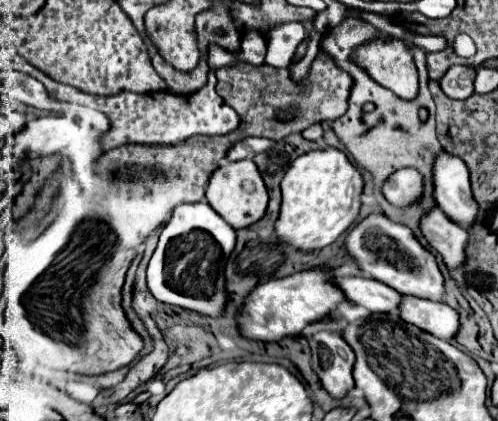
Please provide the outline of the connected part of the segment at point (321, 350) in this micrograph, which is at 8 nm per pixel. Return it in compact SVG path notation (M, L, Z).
M318 331L310 339L312 369L324 383L324 389L334 399L344 399L354 387L352 365L354 351L340 333Z

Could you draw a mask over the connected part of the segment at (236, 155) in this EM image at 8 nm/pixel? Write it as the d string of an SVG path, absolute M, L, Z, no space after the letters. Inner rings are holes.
M250 137L250 139L242 139L236 143L236 147L232 147L228 151L228 161L242 161L242 159L252 159L254 155L258 155L260 151L266 151L268 147L272 147L274 141L272 139L264 139L264 137Z

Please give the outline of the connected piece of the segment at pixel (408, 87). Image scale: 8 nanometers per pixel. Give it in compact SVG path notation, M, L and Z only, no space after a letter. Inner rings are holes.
M370 39L358 45L356 51L352 51L352 61L360 63L360 67L364 67L364 71L368 71L372 79L376 79L376 83L394 91L398 97L414 99L418 95L418 69L410 47L402 39Z

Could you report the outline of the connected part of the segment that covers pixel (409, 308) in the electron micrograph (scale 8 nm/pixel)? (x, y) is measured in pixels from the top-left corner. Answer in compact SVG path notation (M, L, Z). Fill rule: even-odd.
M404 297L400 303L400 317L406 323L432 333L434 337L454 341L460 331L460 315L444 301L428 301L420 297Z

